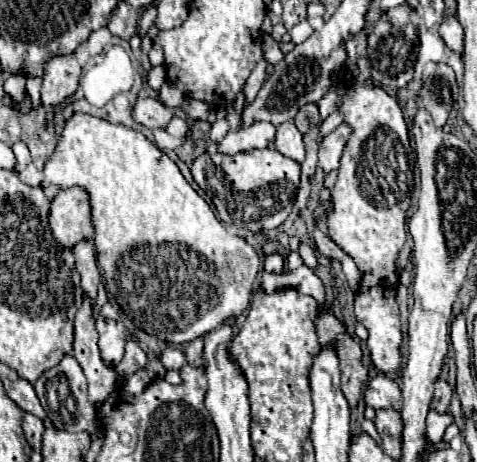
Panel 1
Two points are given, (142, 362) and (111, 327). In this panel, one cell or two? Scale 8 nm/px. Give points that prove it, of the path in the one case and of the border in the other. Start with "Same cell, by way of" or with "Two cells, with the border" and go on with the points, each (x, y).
Two cells, with the border (115, 367), (117, 367), (117, 364), (120, 364), (121, 360), (123, 359), (125, 353), (126, 339), (128, 337)

